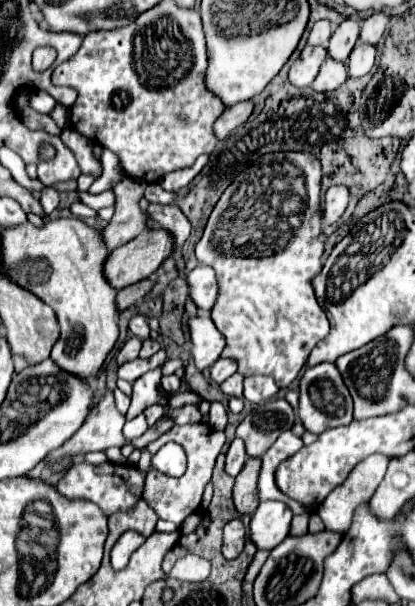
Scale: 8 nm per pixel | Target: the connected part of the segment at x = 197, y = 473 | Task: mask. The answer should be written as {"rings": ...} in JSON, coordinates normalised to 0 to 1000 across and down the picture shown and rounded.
{"rings":[[[492,696],[458,700],[458,703],[419,703],[405,713],[395,713],[386,723],[361,729],[352,736],[352,743],[371,752],[400,729],[424,729],[424,733],[434,733],[443,739],[443,746],[453,752],[453,772],[434,789],[400,785],[400,782],[361,772],[357,782],[352,782],[352,792],[347,792],[342,822],[357,828],[357,835],[376,845],[376,851],[386,858],[410,858],[419,865],[439,865],[463,845],[472,845],[482,838],[487,812],[492,812],[496,799],[511,789],[511,772],[516,772],[520,752],[530,749],[535,736],[540,736],[540,713],[525,713],[525,710],[506,706]]]}

